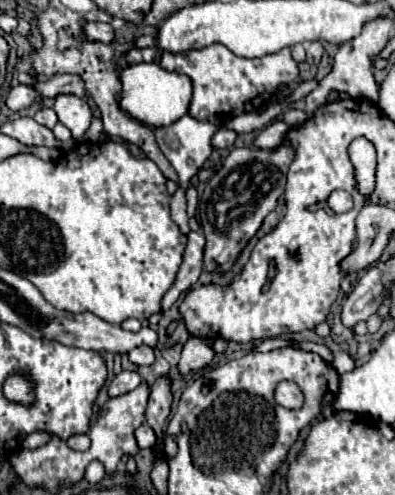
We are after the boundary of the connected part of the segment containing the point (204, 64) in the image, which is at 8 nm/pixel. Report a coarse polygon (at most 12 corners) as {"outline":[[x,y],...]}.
{"outline":[[222,44],[164,52],[192,78],[188,114],[208,122],[260,110],[298,78],[290,48],[248,60]]}

